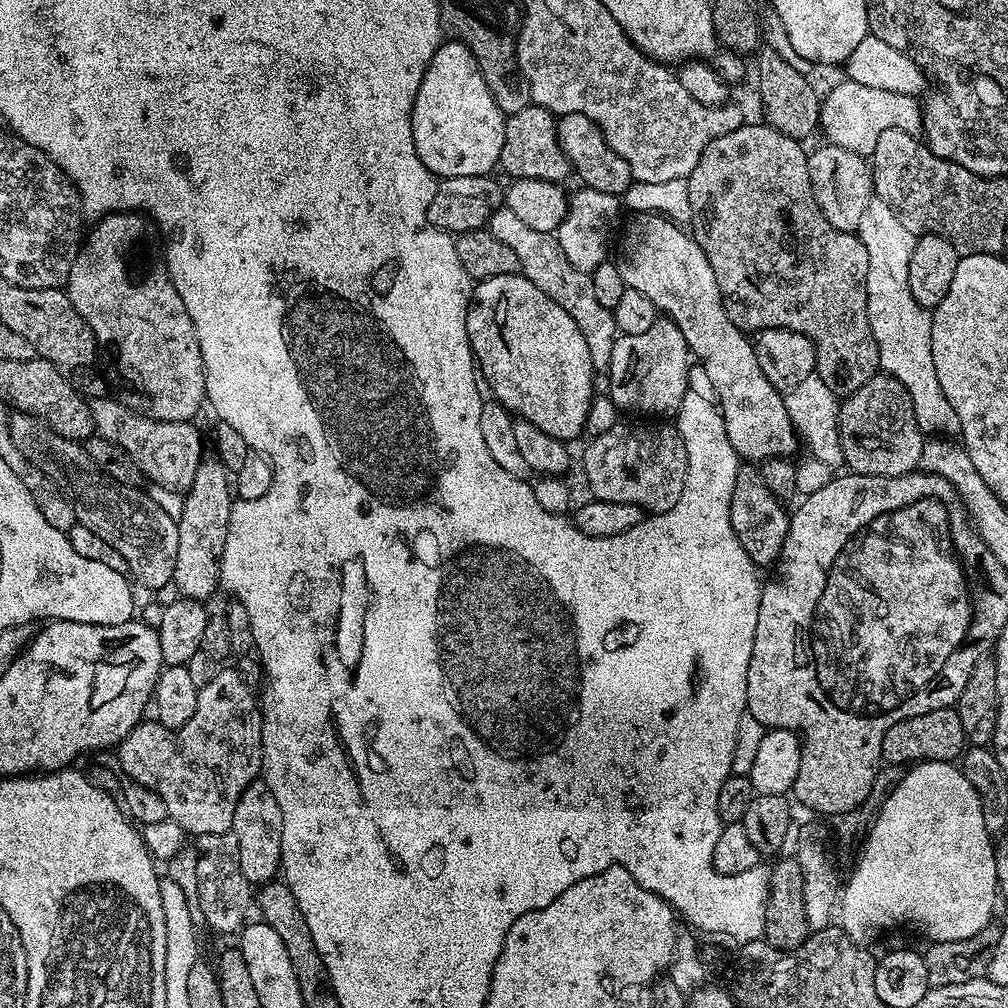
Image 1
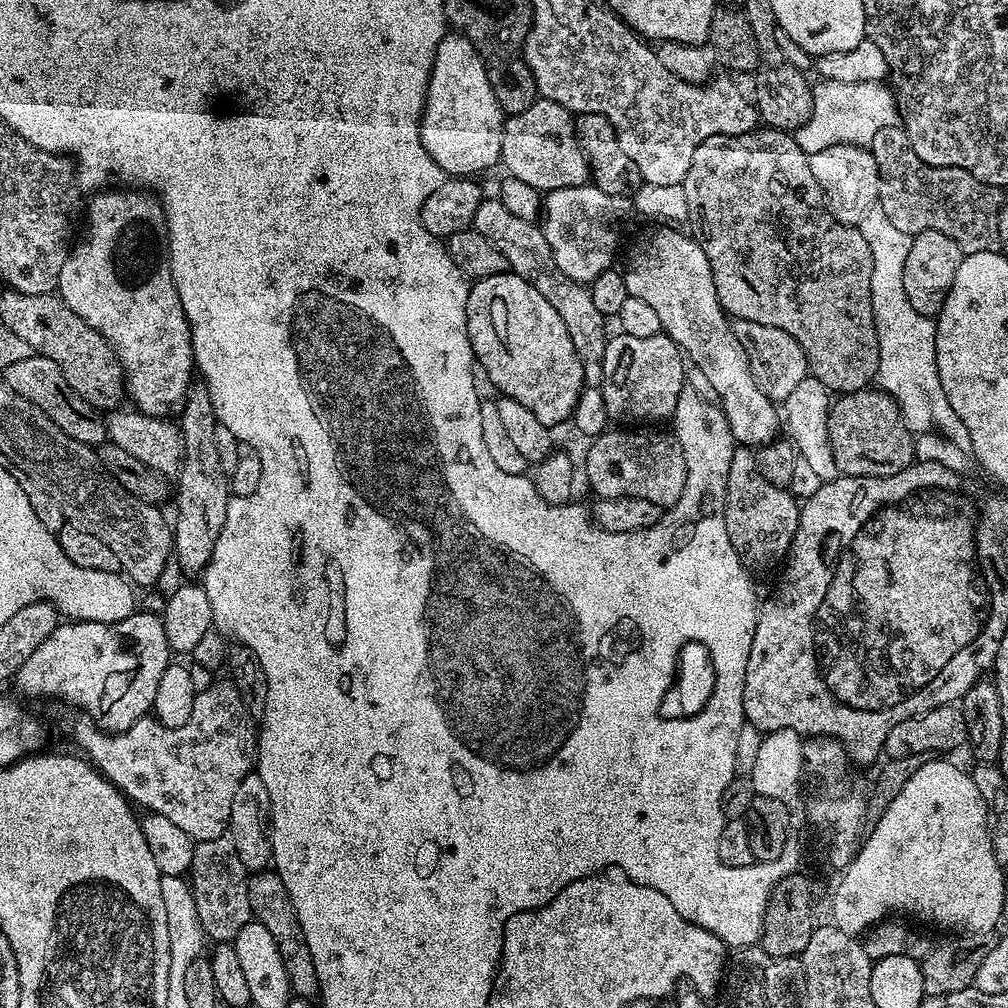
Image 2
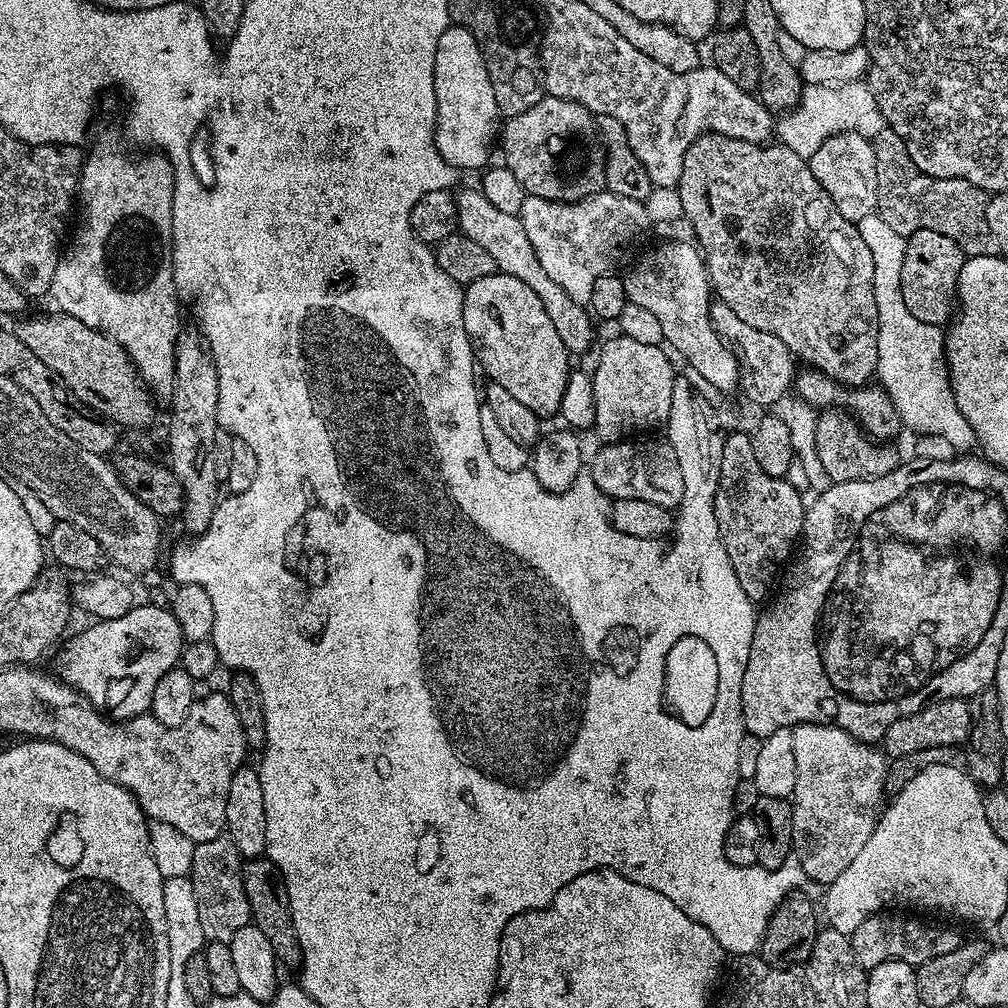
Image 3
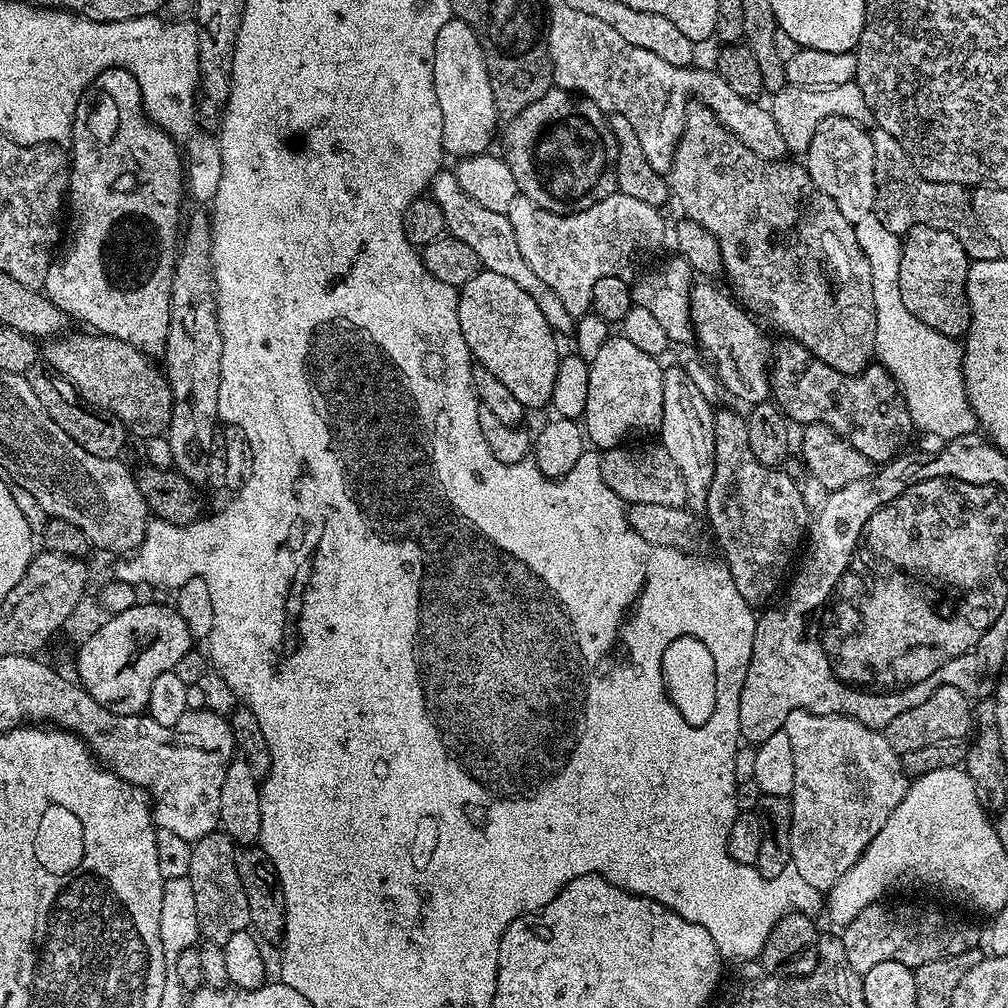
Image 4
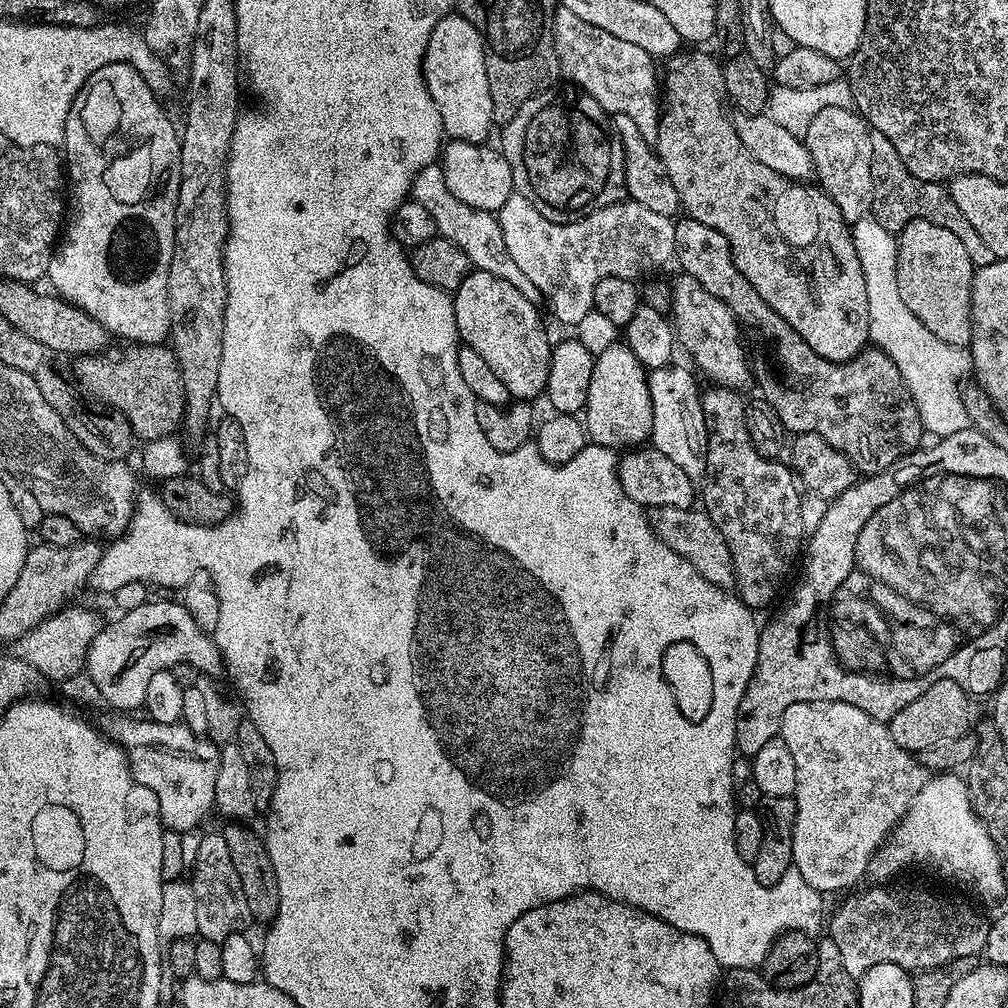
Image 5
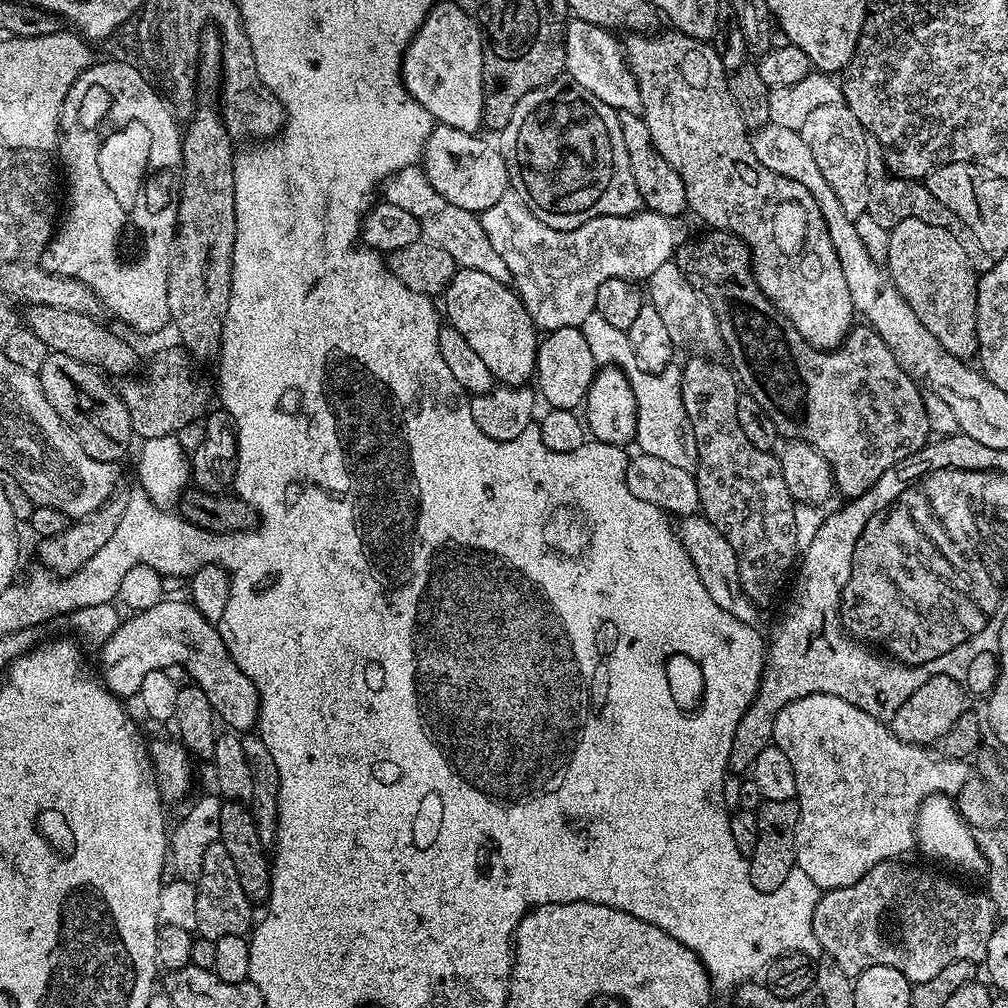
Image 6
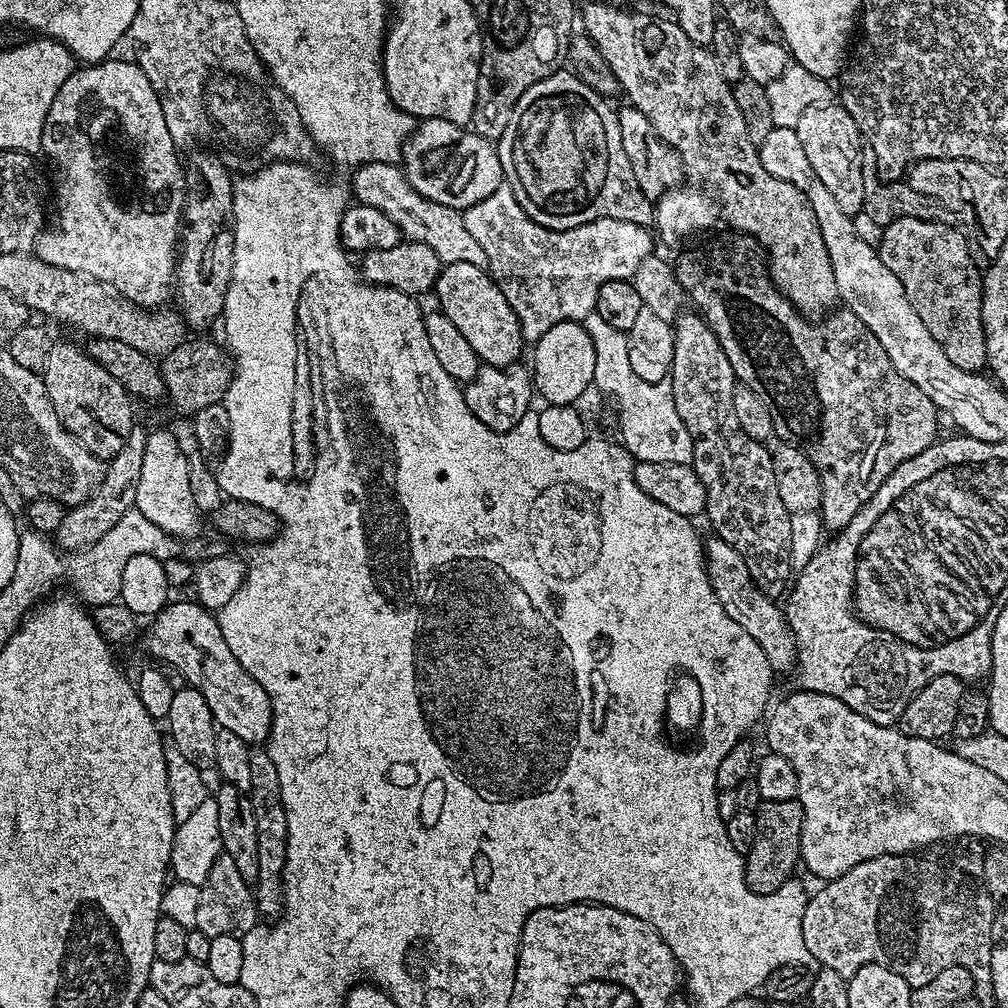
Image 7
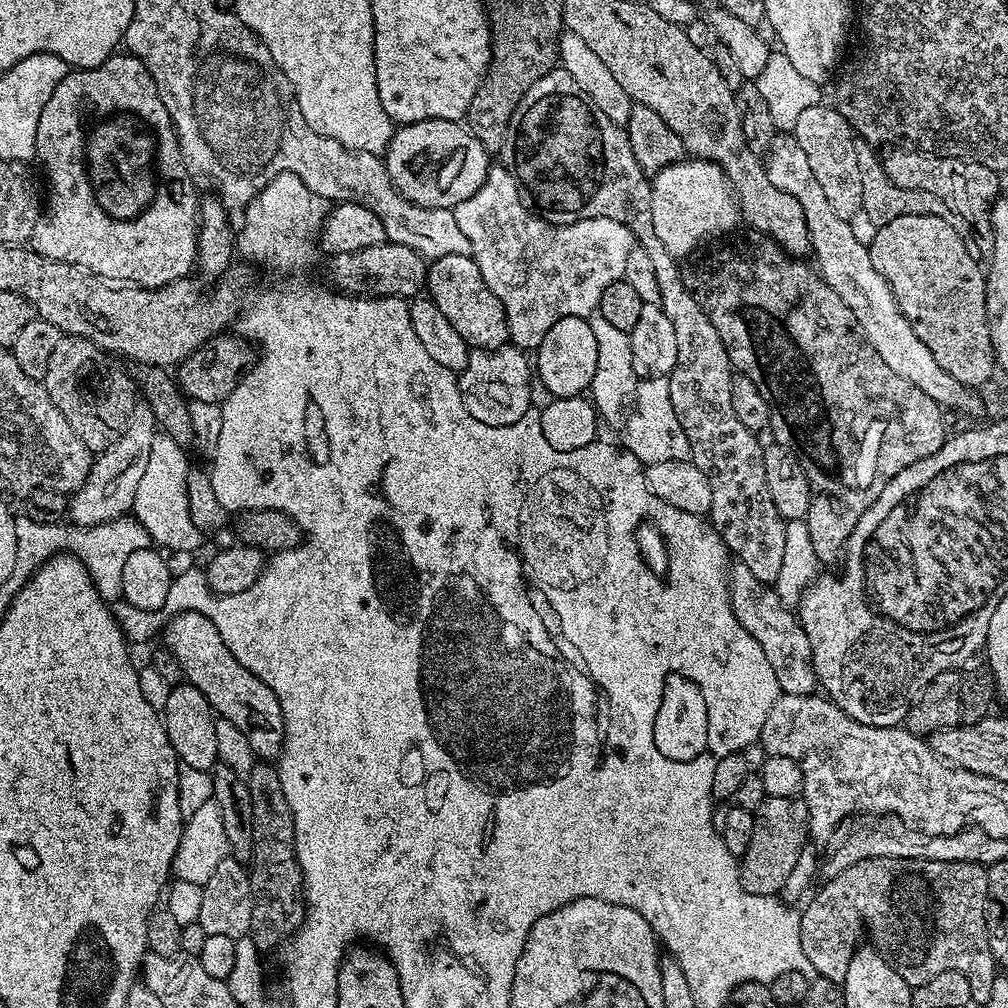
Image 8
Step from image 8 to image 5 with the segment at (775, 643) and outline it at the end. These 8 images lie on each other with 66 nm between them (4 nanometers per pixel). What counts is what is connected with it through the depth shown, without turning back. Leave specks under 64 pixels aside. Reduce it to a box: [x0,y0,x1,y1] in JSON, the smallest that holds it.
[648,506,736,590]

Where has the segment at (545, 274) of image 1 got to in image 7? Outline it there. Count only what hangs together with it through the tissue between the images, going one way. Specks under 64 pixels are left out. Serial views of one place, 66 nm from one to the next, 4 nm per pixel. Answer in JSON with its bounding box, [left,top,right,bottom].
[350,163,487,268]

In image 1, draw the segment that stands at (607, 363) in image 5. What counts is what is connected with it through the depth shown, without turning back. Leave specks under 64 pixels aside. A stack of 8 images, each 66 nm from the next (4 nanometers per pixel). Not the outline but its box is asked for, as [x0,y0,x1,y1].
[608,316,692,414]

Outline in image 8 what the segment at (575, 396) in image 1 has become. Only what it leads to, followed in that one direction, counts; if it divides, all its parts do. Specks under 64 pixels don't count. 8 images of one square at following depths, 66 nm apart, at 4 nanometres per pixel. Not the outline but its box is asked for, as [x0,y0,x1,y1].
[426,254,509,350]

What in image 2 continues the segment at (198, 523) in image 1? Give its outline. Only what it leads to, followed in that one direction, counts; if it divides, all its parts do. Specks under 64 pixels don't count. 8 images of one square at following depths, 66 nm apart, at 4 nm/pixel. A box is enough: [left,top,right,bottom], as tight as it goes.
[174,386,230,573]

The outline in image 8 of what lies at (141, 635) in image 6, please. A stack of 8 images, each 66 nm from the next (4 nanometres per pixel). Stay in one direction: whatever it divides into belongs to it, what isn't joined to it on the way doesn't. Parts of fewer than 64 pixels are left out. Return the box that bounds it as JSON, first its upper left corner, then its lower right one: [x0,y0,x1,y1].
[163,613,284,758]

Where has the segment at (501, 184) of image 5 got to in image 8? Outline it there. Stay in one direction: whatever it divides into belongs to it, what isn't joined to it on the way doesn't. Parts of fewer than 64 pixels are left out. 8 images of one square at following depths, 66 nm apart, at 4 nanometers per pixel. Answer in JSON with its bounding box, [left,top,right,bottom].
[382,120,490,210]

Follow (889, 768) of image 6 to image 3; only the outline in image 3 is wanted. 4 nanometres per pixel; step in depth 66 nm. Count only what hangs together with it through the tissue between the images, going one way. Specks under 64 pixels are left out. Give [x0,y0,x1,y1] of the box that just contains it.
[790,724,889,886]

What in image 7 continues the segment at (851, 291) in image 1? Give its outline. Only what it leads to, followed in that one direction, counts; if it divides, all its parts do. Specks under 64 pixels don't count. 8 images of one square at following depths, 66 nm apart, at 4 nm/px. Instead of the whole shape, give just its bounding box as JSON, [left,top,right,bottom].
[582,4,840,318]

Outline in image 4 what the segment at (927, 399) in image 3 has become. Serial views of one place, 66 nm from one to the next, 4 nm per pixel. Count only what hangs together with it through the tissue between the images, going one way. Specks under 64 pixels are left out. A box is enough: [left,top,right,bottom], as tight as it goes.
[854,215,978,441]

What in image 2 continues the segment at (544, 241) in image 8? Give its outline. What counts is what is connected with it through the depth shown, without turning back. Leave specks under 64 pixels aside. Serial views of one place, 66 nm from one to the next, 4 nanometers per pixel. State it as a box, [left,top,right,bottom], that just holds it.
[542,182,632,285]

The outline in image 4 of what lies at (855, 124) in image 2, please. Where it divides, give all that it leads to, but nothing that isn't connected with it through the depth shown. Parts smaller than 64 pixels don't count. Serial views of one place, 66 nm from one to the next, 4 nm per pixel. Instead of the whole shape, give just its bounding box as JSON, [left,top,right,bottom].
[770,82,872,154]

